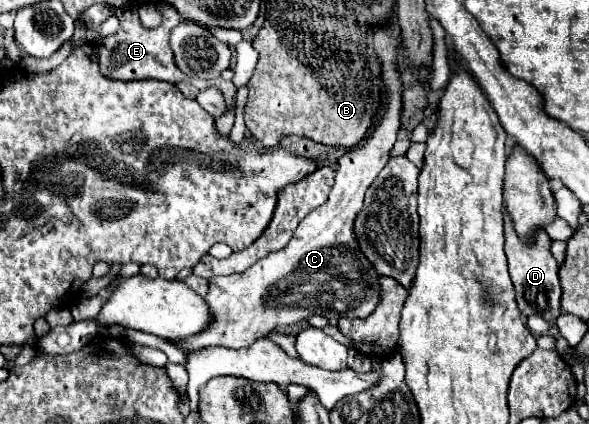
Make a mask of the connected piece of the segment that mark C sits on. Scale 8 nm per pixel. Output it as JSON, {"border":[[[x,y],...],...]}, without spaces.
{"border":[[[394,21],[386,27],[376,29],[374,49],[378,53],[378,59],[382,61],[382,79],[388,89],[388,111],[364,143],[340,157],[336,183],[330,191],[328,201],[300,221],[292,241],[284,249],[260,259],[244,273],[212,279],[210,293],[204,299],[212,307],[216,323],[212,323],[210,331],[206,331],[204,335],[188,339],[188,343],[174,343],[176,347],[184,349],[222,345],[228,349],[246,349],[258,339],[268,337],[278,327],[306,323],[312,315],[322,315],[326,319],[368,317],[380,305],[378,275],[374,271],[364,273],[366,259],[354,233],[354,221],[362,209],[366,189],[388,163],[388,153],[396,143],[396,135],[400,131],[402,83],[396,69],[398,33],[400,27]]]}

